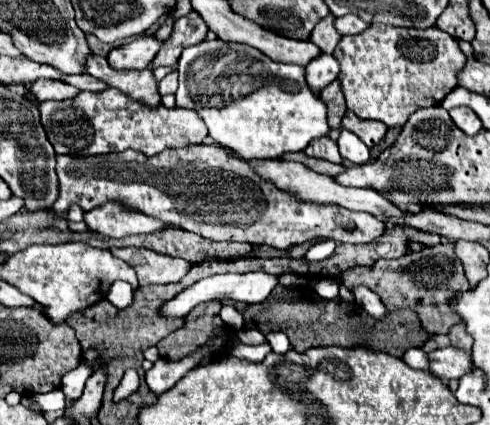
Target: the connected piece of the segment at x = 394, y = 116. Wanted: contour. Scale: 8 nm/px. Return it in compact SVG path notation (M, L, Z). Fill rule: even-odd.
M370 25L364 33L342 37L334 55L340 61L338 79L348 109L360 119L376 119L386 127L402 127L412 111L440 105L442 99L458 87L456 79L460 67L466 63L466 55L460 51L458 41L438 27L416 31L390 25ZM412 49L418 51L414 57L402 53Z

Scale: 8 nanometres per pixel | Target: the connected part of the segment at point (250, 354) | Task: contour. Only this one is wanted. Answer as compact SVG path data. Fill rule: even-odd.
M238 343L236 349L232 351L234 357L246 359L246 361L262 361L268 353L270 353L270 345L268 343L260 343L260 345L244 345L244 343Z

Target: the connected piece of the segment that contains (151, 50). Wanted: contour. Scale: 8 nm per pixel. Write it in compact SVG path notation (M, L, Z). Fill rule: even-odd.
M138 37L130 43L124 43L116 49L112 49L108 63L110 63L110 67L114 67L118 71L122 71L122 69L144 69L156 57L160 43L162 41L158 41L154 37Z

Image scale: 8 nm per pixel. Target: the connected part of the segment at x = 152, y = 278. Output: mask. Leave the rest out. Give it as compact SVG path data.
M124 247L124 249L110 249L114 257L126 261L138 277L138 285L150 285L150 283L176 283L180 281L188 269L190 263L184 259L174 259L168 255L154 253L150 249L140 247Z

